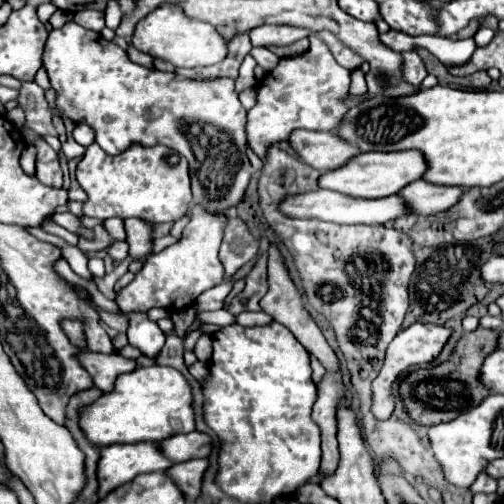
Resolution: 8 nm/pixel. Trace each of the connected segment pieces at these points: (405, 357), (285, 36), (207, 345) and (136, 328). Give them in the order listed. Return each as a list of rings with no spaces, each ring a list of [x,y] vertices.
[[[415,322],[413,326],[401,330],[393,342],[389,344],[387,348],[387,354],[385,354],[385,362],[377,374],[377,378],[373,380],[371,384],[371,390],[373,390],[373,404],[371,404],[371,412],[377,420],[387,420],[389,414],[393,412],[395,408],[395,394],[391,392],[391,386],[395,380],[399,380],[401,376],[405,376],[405,372],[409,372],[411,368],[417,368],[417,366],[423,366],[427,362],[431,362],[443,348],[443,344],[447,342],[451,330],[445,328],[445,326],[435,326],[435,324],[421,324],[421,322]]]
[[[259,26],[249,32],[251,44],[269,48],[269,46],[289,46],[301,38],[309,36],[309,30],[297,30],[291,26]]]
[[[202,335],[193,349],[197,359],[201,362],[207,363],[212,356],[212,339],[209,335]]]
[[[139,312],[129,314],[127,338],[129,338],[129,344],[141,350],[141,354],[147,358],[155,358],[161,346],[165,344],[165,334],[161,332],[161,328],[155,322],[151,322],[145,314],[139,314]]]

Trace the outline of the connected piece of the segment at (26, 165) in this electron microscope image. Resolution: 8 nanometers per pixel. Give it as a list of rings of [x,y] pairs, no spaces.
[[[27,146],[21,154],[21,168],[25,170],[25,174],[35,176],[35,146]]]

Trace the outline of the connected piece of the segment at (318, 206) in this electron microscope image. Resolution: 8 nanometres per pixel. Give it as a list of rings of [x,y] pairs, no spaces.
[[[313,190],[313,192],[285,196],[279,202],[279,210],[287,218],[317,218],[337,224],[385,224],[385,226],[389,226],[395,218],[405,214],[405,206],[399,196],[363,200],[363,198],[349,198],[345,194],[337,194],[331,190]]]

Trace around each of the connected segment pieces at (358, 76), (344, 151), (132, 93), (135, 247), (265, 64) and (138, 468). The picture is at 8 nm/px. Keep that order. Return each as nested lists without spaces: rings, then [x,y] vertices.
[[[353,70],[351,72],[351,94],[365,94],[367,86],[365,86],[365,74],[361,70]]]
[[[293,130],[289,136],[289,146],[293,148],[299,160],[319,172],[343,166],[349,158],[359,154],[357,150],[353,150],[353,146],[341,142],[341,138],[331,132]]]
[[[67,22],[59,30],[51,30],[43,66],[47,68],[49,82],[57,94],[55,112],[75,124],[89,124],[95,130],[97,144],[107,154],[121,154],[133,142],[143,146],[165,144],[187,158],[191,170],[191,190],[193,204],[203,206],[207,212],[229,218],[231,210],[243,200],[245,188],[251,180],[251,164],[245,156],[245,110],[237,98],[235,82],[231,78],[211,78],[211,80],[175,80],[175,74],[147,70],[135,64],[125,50],[115,42],[101,38],[93,30],[85,30],[75,22]]]
[[[141,218],[125,220],[125,232],[127,232],[127,244],[129,244],[131,258],[141,260],[153,252],[153,226],[155,224],[145,222]]]
[[[253,48],[249,54],[255,58],[257,66],[261,66],[265,72],[271,72],[271,70],[279,64],[279,60],[281,60],[281,58],[279,58],[277,54],[273,54],[271,50],[261,50],[261,48]]]
[[[111,444],[101,448],[97,462],[97,496],[105,498],[117,486],[133,480],[139,474],[149,474],[169,468],[171,462],[159,452],[157,444]]]

